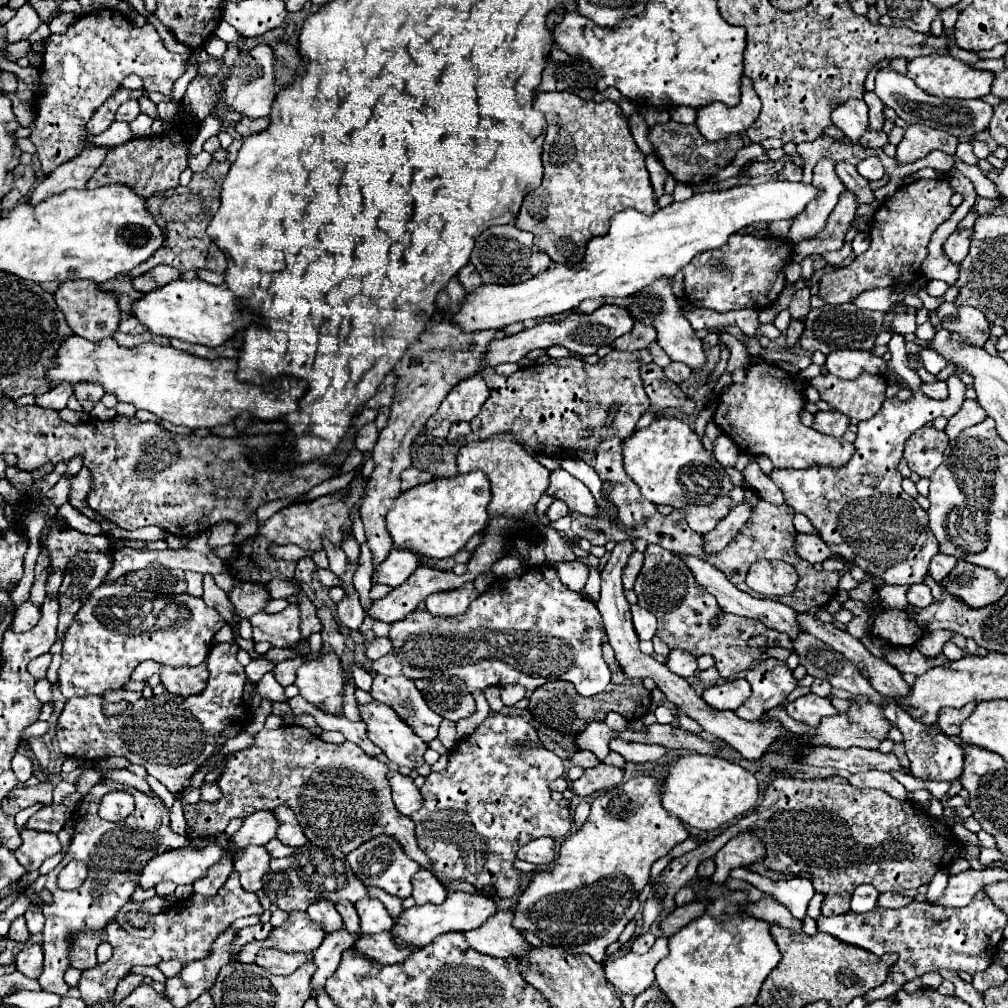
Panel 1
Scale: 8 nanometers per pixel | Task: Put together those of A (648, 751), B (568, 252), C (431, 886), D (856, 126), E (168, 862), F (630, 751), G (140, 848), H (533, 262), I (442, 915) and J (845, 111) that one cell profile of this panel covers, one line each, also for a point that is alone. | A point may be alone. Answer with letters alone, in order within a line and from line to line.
A F
B
C
D J
E
G
H
I

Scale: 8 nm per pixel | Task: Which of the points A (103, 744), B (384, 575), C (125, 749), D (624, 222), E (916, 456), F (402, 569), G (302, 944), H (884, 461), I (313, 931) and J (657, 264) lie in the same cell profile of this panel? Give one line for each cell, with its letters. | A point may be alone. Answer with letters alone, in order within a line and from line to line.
A C
B F
D J
E
G I
H

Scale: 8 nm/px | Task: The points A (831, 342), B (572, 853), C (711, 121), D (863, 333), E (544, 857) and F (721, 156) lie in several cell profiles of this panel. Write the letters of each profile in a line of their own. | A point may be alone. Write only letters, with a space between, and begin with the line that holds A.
A D
B
C
E
F

